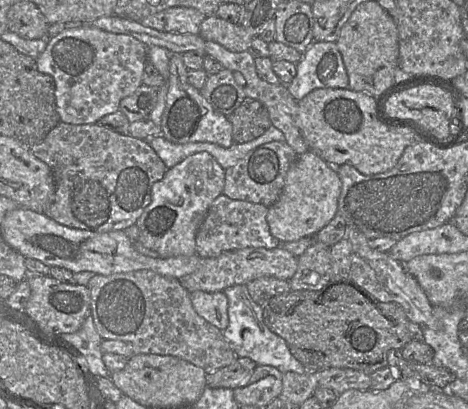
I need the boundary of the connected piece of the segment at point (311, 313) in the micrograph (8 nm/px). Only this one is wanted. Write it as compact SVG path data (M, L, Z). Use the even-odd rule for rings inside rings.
M350 281L330 283L321 290L290 291L275 296L262 306L264 324L283 338L292 355L309 371L350 368L368 375L387 367L390 349L401 349L411 338L403 309L393 302L380 302L361 291Z

